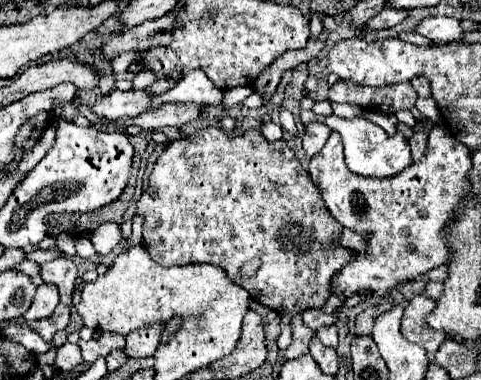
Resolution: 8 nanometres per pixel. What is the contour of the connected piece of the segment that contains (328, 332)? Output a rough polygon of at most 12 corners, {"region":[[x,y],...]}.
{"region":[[325,326],[317,330],[317,338],[335,348],[337,326]]}

